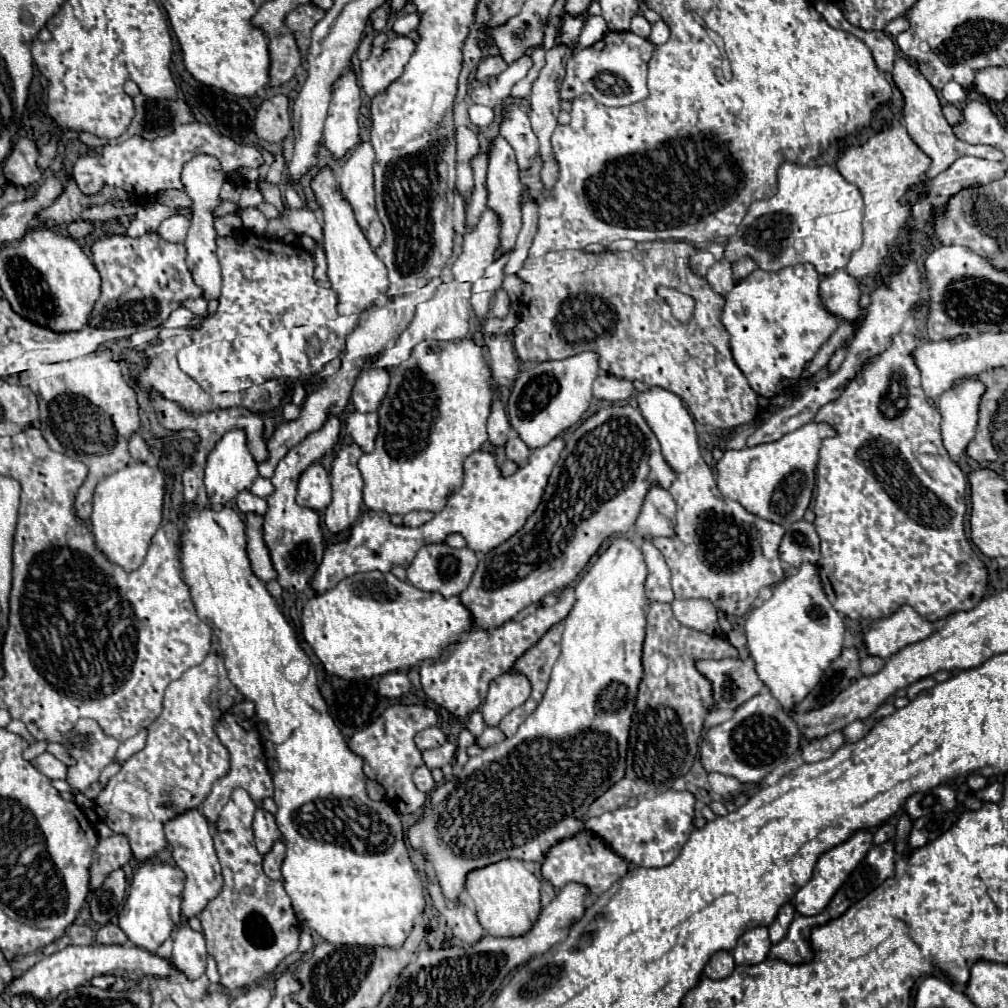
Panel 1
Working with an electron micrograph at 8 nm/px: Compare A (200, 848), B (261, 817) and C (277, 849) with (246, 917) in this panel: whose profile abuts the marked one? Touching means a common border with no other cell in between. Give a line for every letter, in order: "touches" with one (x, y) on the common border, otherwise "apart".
A: touches (220, 870)
B: touches (253, 833)
C: touches (265, 872)

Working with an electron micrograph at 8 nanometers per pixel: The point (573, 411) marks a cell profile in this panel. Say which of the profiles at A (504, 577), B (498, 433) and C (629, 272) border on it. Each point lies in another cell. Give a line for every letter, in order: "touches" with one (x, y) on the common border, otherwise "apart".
A: touches (572, 428)
B: touches (509, 421)
C: touches (570, 356)

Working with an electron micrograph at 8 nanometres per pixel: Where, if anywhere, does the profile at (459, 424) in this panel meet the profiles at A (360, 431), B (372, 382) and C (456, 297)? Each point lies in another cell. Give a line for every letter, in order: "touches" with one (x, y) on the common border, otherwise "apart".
A: touches (376, 434)
B: touches (387, 390)
C: touches (426, 340)

